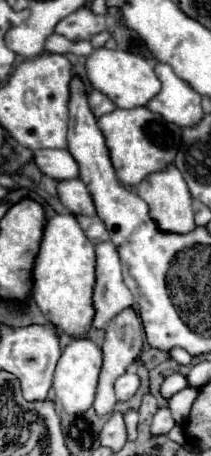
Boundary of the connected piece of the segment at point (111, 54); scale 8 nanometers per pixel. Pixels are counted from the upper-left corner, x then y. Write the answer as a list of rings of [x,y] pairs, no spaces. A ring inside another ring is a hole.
[[[98,48],[86,58],[86,76],[92,88],[106,94],[118,108],[136,108],[146,106],[160,92],[160,80],[154,74],[154,66],[142,56],[124,52],[124,50],[108,50]]]

